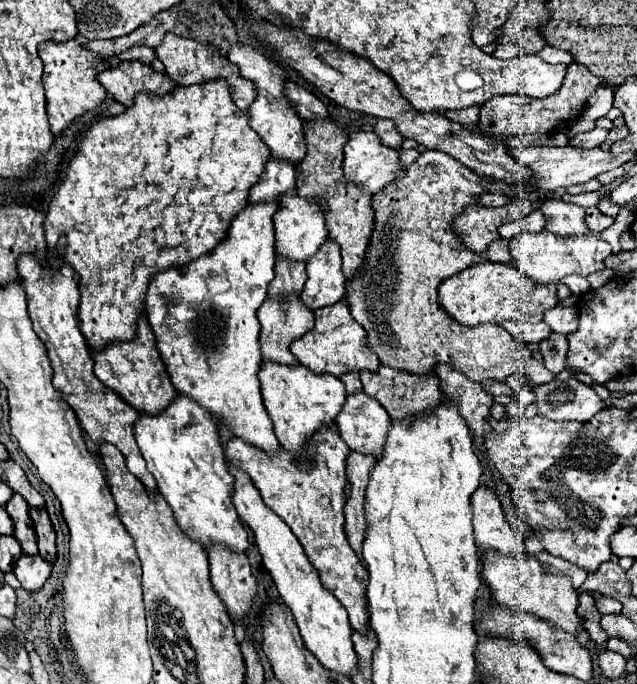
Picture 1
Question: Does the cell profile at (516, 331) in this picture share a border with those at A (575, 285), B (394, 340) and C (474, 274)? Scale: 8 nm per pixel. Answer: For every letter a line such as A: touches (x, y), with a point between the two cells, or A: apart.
A: apart
B: touches (512, 335)
C: touches (521, 322)

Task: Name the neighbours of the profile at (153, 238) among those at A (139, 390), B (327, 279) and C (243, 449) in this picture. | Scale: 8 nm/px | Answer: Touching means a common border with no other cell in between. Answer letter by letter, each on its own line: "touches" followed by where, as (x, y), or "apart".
A: touches (120, 340)
B: apart
C: apart

